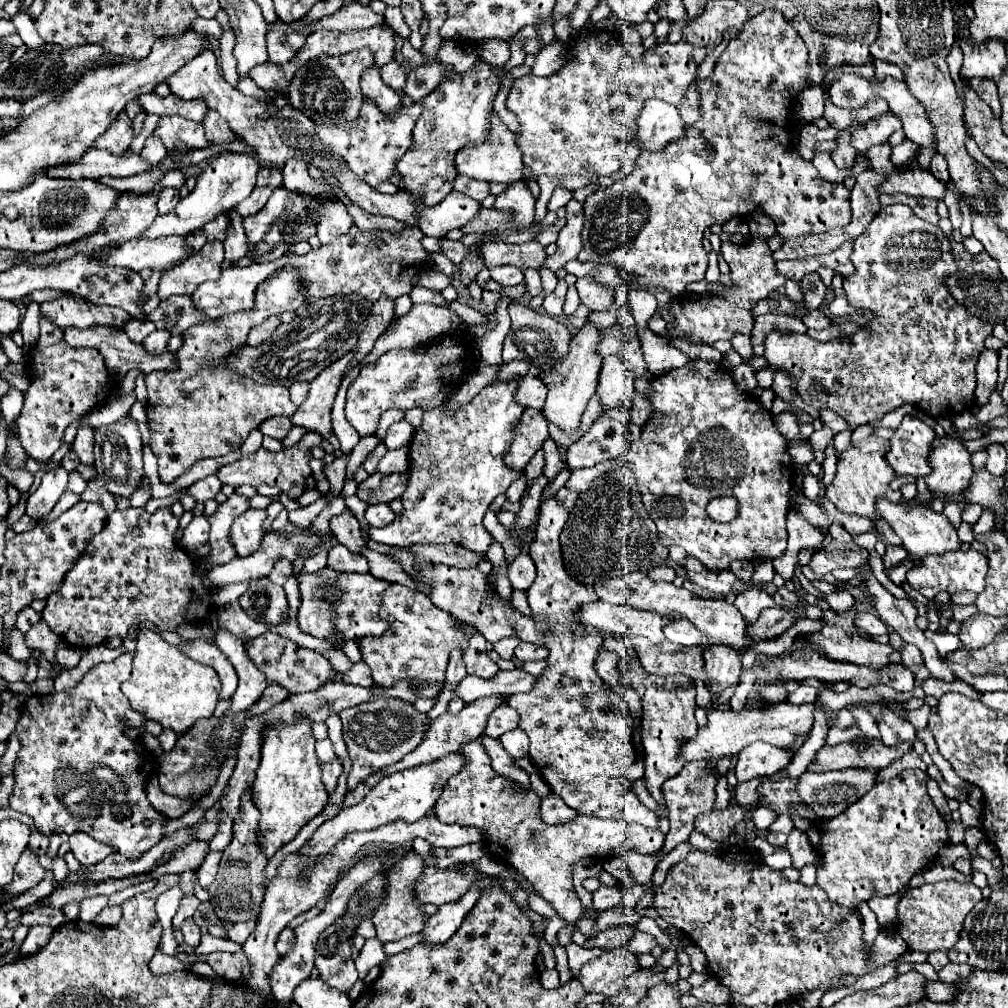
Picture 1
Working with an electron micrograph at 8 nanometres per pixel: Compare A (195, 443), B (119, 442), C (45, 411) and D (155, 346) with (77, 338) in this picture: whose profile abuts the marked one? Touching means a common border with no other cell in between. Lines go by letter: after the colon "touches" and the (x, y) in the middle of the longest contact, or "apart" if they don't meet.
A: touches (167, 370)
B: apart
C: touches (92, 348)
D: touches (152, 353)

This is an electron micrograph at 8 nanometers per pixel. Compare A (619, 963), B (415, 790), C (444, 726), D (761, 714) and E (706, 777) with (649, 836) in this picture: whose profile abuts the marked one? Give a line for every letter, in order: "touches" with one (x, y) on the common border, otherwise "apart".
A: apart
B: touches (451, 777)
C: touches (467, 743)
D: apart
E: touches (663, 843)

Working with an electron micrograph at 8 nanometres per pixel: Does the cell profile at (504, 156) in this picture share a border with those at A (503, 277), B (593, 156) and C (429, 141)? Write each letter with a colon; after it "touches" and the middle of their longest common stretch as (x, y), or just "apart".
A: apart
B: touches (519, 149)
C: touches (472, 145)

